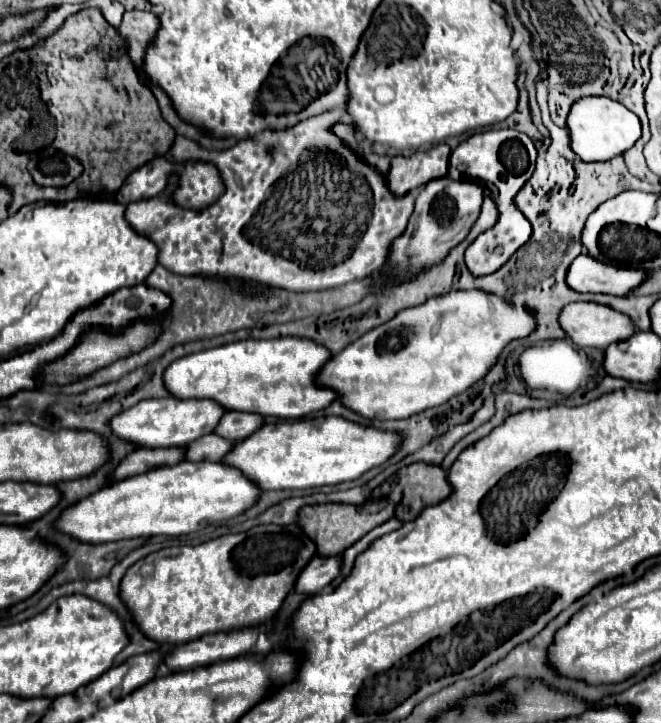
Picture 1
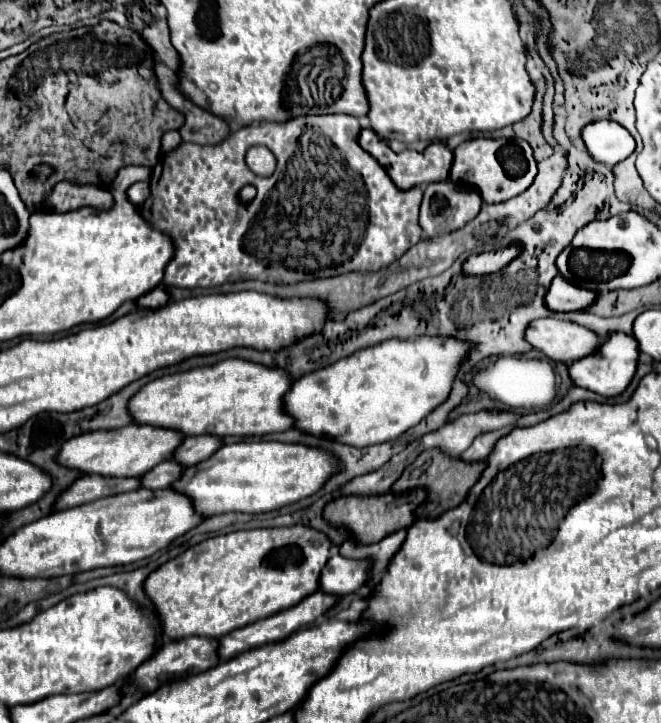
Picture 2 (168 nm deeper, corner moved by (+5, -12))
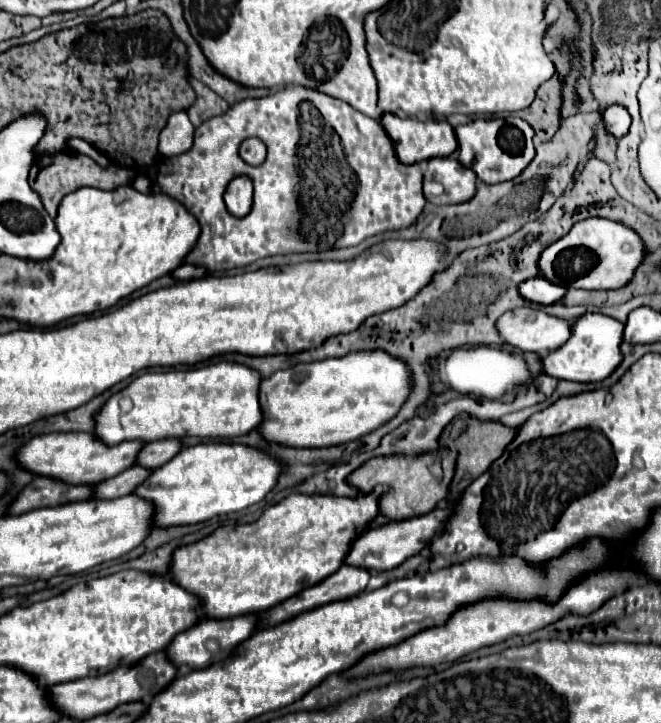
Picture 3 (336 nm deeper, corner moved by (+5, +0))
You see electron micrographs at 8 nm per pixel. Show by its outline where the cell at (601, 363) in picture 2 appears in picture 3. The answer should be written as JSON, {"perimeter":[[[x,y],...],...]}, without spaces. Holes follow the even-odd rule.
{"perimeter":[[[585,314],[573,324],[573,334],[563,348],[551,352],[549,356],[543,358],[545,364],[545,374],[553,378],[563,378],[563,380],[577,380],[577,382],[601,382],[609,378],[615,368],[623,362],[623,324],[607,314]]]}

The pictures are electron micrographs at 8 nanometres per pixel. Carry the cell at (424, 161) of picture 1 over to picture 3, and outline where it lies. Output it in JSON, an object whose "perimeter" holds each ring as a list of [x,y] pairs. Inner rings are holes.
{"perimeter":[[[383,114],[379,122],[385,128],[387,136],[391,138],[395,154],[401,164],[419,164],[419,162],[427,162],[431,158],[451,156],[457,150],[457,136],[453,132],[453,126],[447,122],[419,122],[419,120],[399,118],[399,116],[391,116],[391,114]]]}

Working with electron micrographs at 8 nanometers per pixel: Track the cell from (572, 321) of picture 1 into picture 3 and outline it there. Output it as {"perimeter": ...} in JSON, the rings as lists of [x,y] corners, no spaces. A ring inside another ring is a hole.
{"perimeter":[[[515,308],[499,318],[499,334],[519,350],[549,356],[571,338],[571,324],[535,308]]]}

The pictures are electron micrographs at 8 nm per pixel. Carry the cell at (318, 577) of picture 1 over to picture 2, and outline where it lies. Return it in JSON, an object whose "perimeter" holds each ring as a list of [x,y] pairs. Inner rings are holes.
{"perimeter":[[[339,554],[331,556],[321,572],[321,590],[329,594],[351,594],[359,590],[371,574],[371,558],[349,560]]]}

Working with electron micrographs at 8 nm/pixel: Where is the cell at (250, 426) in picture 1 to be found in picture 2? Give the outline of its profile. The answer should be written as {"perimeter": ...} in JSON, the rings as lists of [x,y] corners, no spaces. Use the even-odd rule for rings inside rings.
{"perimeter":[[[207,434],[191,436],[191,438],[187,436],[185,440],[181,440],[181,446],[175,448],[173,460],[181,466],[193,466],[207,460],[207,456],[211,456],[219,446],[221,442],[215,436],[207,436]]]}

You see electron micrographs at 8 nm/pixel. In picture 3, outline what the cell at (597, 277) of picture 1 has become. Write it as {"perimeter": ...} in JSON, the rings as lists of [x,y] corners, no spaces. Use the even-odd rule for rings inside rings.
{"perimeter":[[[537,276],[537,278],[531,278],[531,280],[523,282],[523,288],[519,288],[519,292],[523,292],[523,298],[527,298],[531,302],[555,304],[567,294],[567,288],[563,288],[559,284],[553,284],[543,276]]]}

